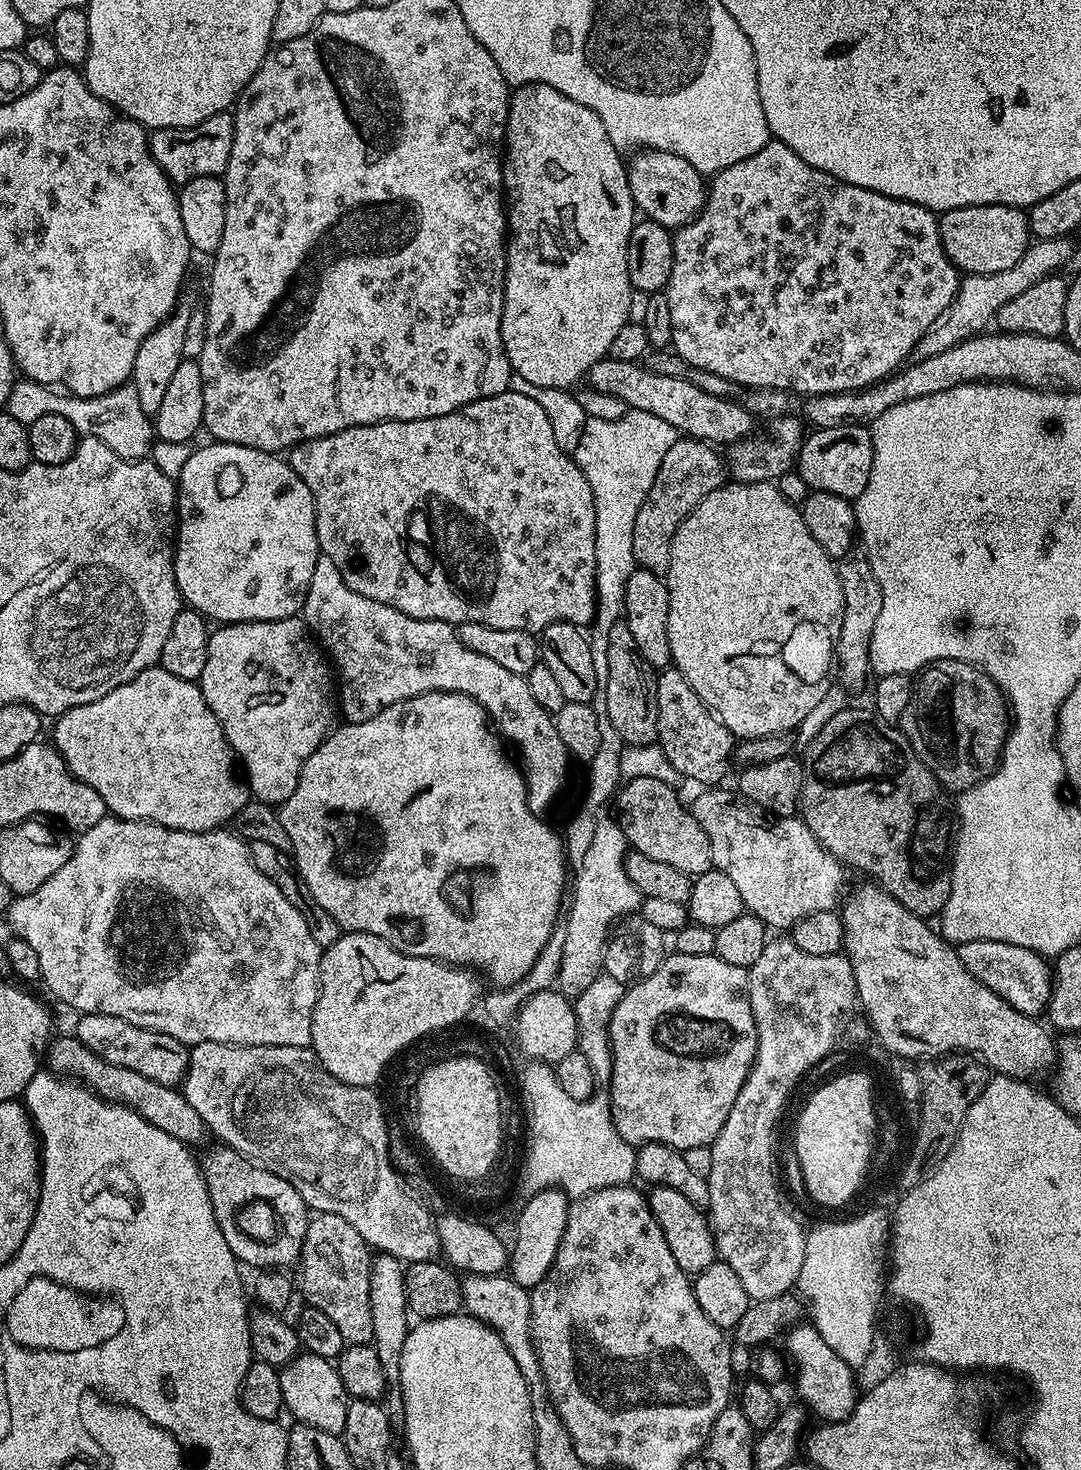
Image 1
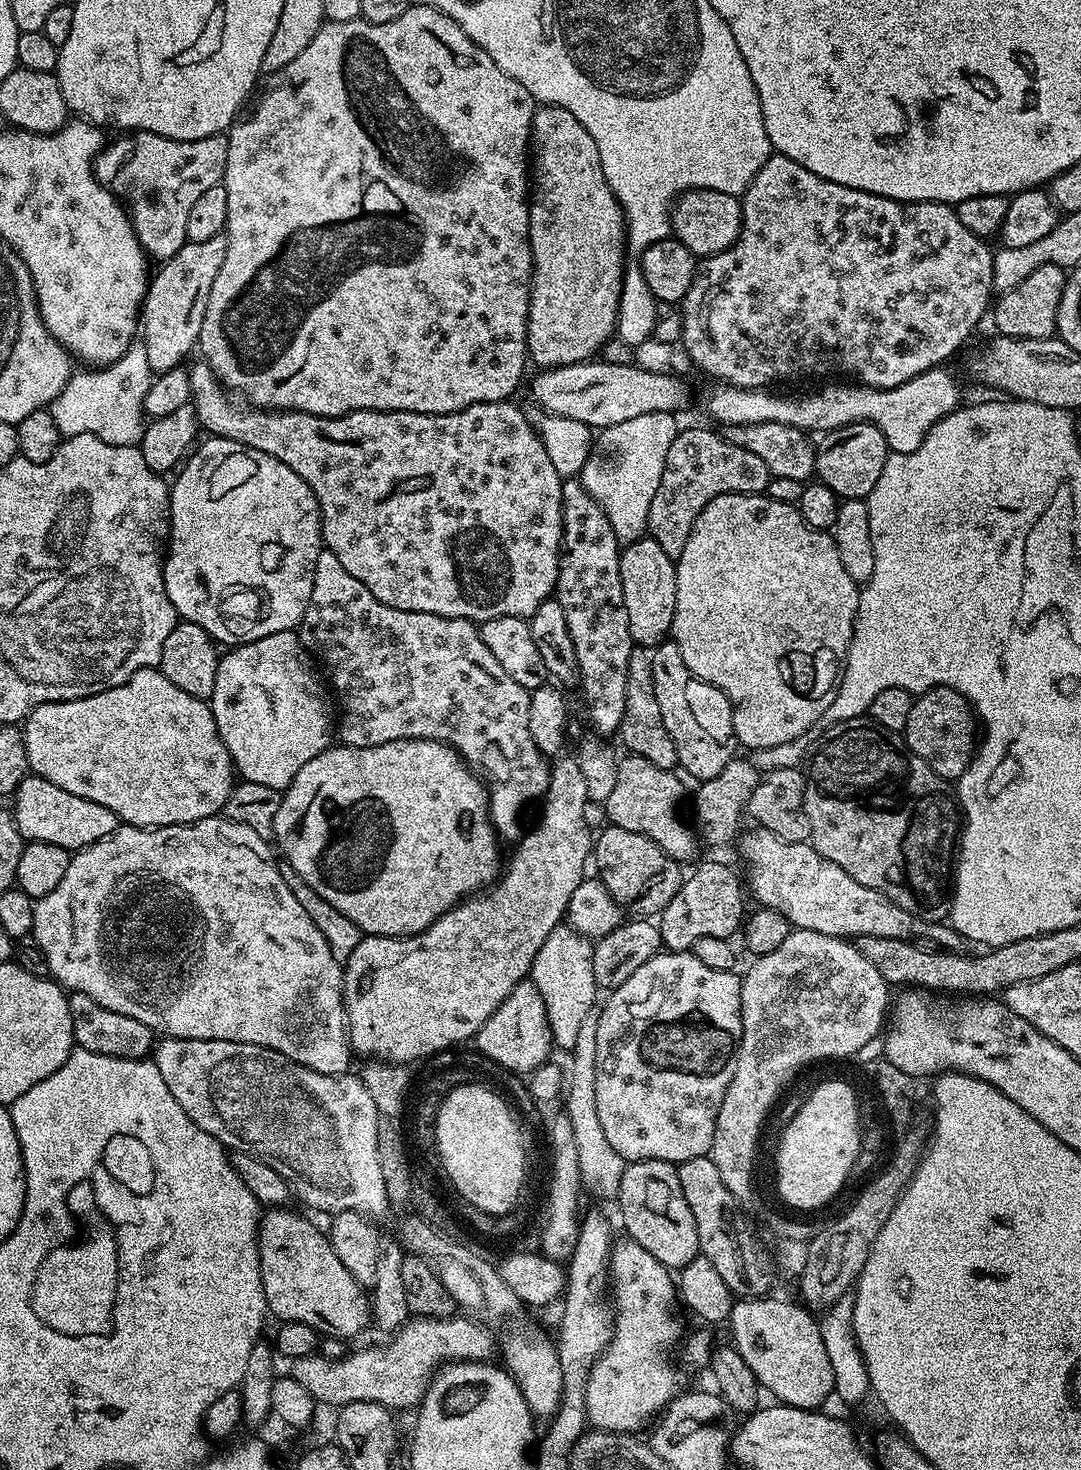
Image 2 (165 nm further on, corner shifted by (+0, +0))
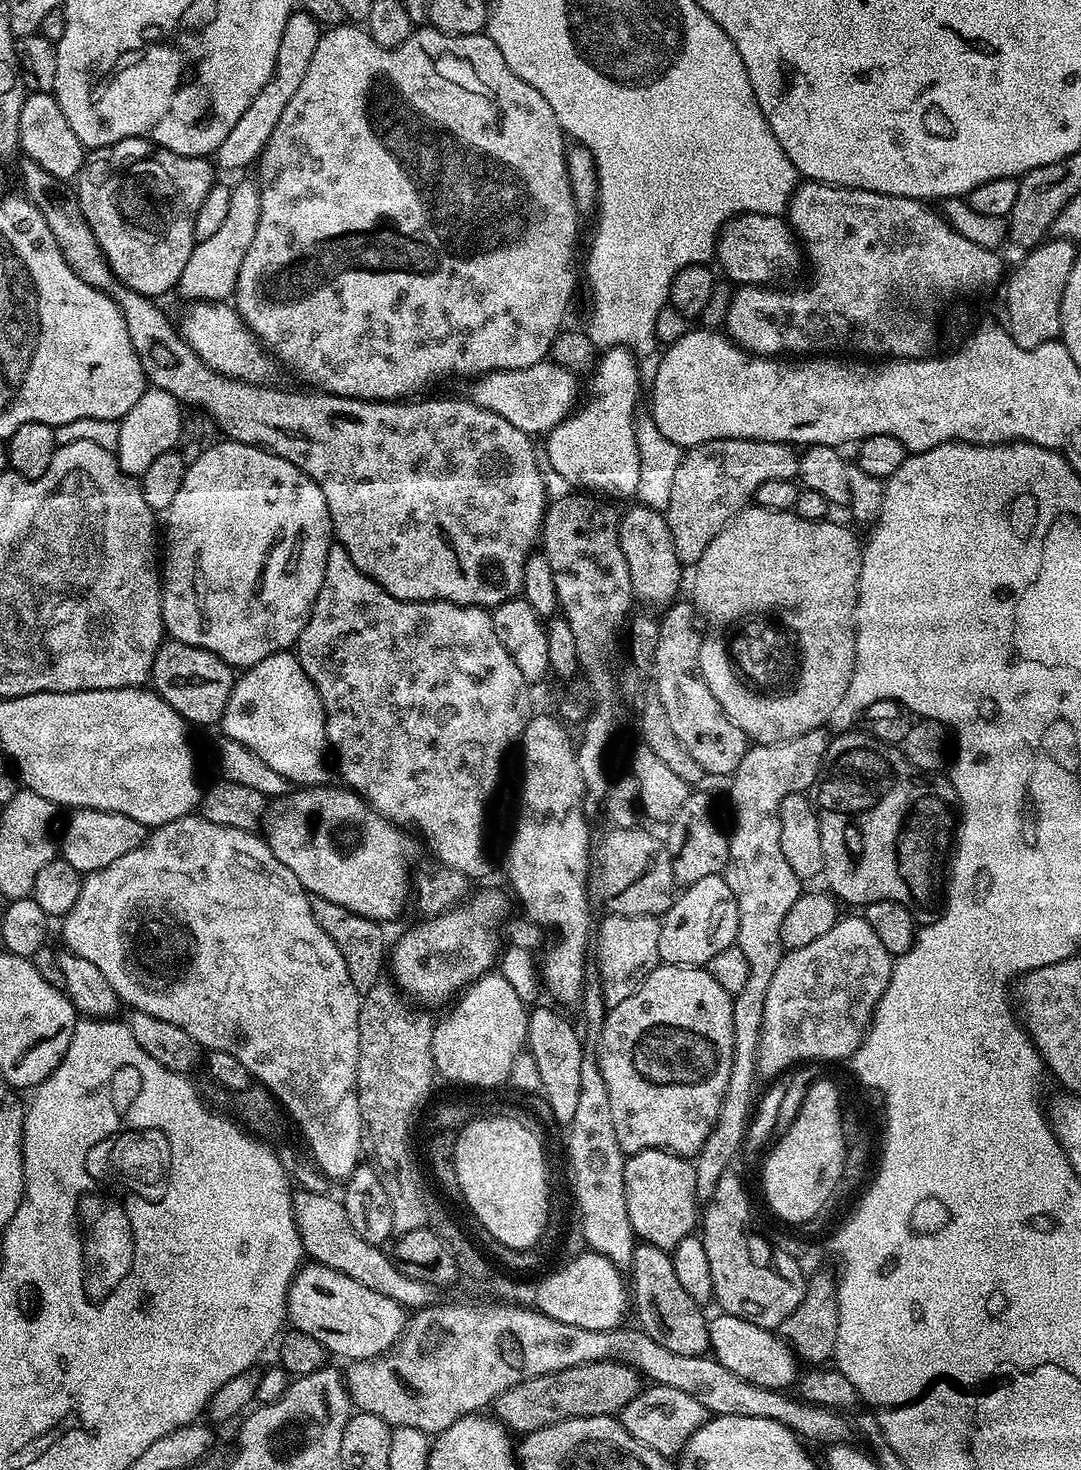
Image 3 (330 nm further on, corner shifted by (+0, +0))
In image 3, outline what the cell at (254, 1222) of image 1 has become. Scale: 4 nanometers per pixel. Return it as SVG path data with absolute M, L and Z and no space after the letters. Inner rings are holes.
M308 1262L296 1273L288 1287L287 1323L295 1331L318 1338L333 1357L345 1356L345 1361L372 1360L397 1347L403 1337L406 1309L386 1294L374 1294L374 1290L322 1266Z

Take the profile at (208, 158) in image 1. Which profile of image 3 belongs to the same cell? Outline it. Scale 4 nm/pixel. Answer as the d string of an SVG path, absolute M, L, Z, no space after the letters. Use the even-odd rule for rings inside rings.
M152 150L152 153L145 160L134 161L125 172L116 172L113 176L106 177L101 184L95 184L94 181L88 180L81 188L75 189L82 214L86 216L86 222L90 222L90 230L94 234L94 238L98 240L98 246L103 250L106 262L112 273L119 278L121 284L125 284L130 290L134 290L138 294L153 298L160 298L163 292L168 292L171 288L173 291L179 285L182 269L186 267L186 258L190 258L192 248L197 241L194 234L194 218L198 218L198 209L202 207L202 201L206 199L206 194L210 194L212 185L217 183L218 176L216 176L215 171L217 172L217 169L214 167L213 161L202 156L183 156L163 150Z

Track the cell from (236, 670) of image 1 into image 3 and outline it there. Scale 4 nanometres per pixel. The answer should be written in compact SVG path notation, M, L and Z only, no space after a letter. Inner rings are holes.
M291 651L275 652L270 654L270 658L262 658L262 662L243 669L237 675L230 702L226 704L224 717L218 724L219 727L224 727L223 735L227 739L242 742L246 750L258 754L258 758L262 758L266 766L282 774L282 778L286 778L293 785L324 786L329 783L324 751L327 753L330 745L322 698L318 694L315 682L302 670L299 658Z

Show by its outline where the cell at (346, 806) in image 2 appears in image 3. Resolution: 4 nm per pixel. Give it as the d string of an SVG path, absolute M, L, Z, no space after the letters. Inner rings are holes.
M300 786L295 790L289 791L288 795L281 796L271 805L270 811L266 816L266 839L270 850L274 854L274 858L278 858L278 862L282 862L282 866L286 866L286 870L290 870L290 874L294 874L294 878L298 878L298 882L302 882L305 892L313 896L321 896L330 902L334 902L338 906L342 906L346 910L350 910L354 914L362 914L371 920L379 920L387 922L392 920L404 908L404 903L410 900L410 877L413 875L412 868L412 851L415 850L416 844L407 836L403 827L397 826L391 820L376 812L372 805L368 803L364 797L349 790L347 787L332 788L333 786Z

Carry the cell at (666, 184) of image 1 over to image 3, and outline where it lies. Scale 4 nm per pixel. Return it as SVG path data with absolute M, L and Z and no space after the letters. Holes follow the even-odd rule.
M743 212L740 216L733 216L727 220L720 235L716 238L716 251L714 253L715 263L720 263L720 268L725 272L727 279L733 285L743 286L746 284L763 284L765 286L775 285L777 282L788 282L792 275L802 264L802 245L796 239L796 233L788 225L783 215L763 216L753 212Z

